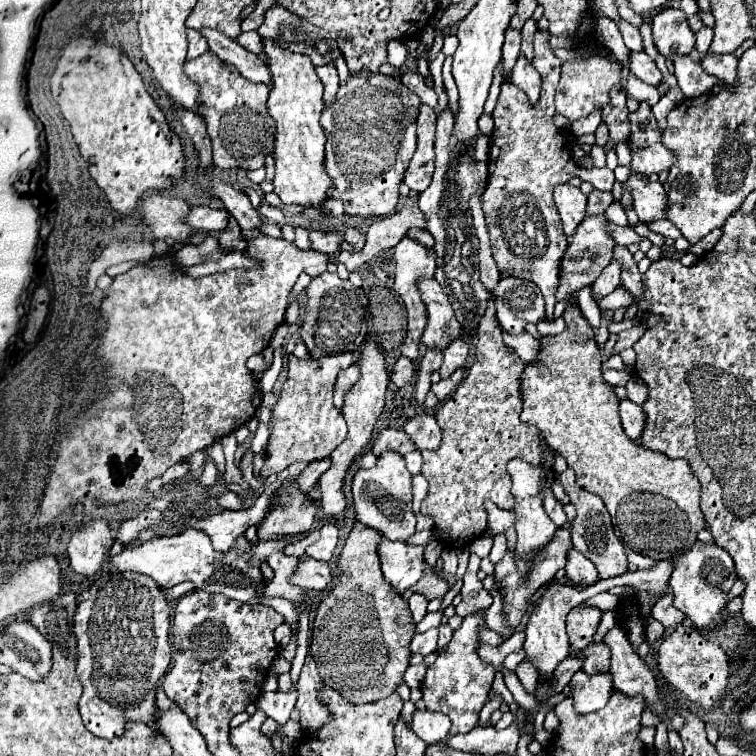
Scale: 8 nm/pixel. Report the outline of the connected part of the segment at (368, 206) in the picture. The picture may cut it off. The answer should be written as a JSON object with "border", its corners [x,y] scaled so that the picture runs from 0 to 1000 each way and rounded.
{"border":[[[478,93],[470,101],[462,101],[459,108],[448,116],[446,132],[427,146],[425,167],[430,169],[433,190],[433,230],[440,235],[435,262],[451,262],[456,267],[456,280],[464,286],[509,286],[522,278],[528,267],[528,246],[536,233],[536,222],[546,209],[552,196],[552,151],[557,132],[536,116],[536,111],[520,101],[496,98]]]}

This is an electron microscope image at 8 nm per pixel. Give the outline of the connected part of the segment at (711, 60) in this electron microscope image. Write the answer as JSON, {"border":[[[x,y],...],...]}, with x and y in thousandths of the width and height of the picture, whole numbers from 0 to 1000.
{"border":[[[935,69],[925,85],[930,87],[930,93],[940,101],[948,101],[951,106],[962,108],[962,111],[972,111],[972,98],[975,98],[975,77],[970,71],[946,71],[946,69]]]}

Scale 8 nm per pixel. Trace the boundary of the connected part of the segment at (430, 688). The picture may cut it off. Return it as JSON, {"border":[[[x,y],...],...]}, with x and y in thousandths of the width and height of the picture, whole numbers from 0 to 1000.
{"border":[[[642,807],[615,815],[612,825],[602,833],[591,857],[583,860],[575,878],[565,884],[565,894],[557,907],[560,926],[562,926],[565,937],[575,939],[575,942],[586,942],[597,950],[597,955],[599,955],[599,960],[594,966],[597,974],[599,971],[618,971],[631,960],[634,942],[636,942],[639,931],[644,929],[647,913],[652,905],[655,884],[649,878],[639,876],[631,865],[631,857],[636,852],[636,847],[634,847],[636,831],[644,831]]]}

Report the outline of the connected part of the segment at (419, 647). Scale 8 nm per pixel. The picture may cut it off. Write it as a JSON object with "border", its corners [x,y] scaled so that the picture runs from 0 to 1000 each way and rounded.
{"border":[[[570,831],[560,839],[549,839],[541,857],[544,857],[544,862],[554,862],[560,868],[578,862],[578,831]]]}

